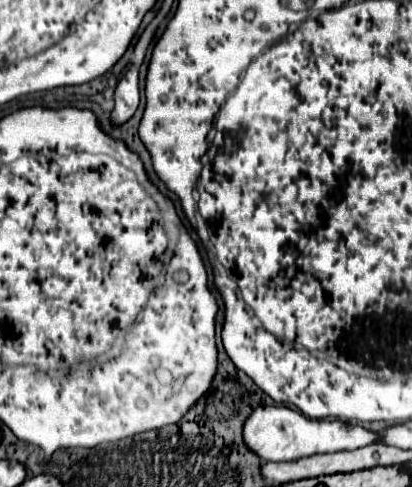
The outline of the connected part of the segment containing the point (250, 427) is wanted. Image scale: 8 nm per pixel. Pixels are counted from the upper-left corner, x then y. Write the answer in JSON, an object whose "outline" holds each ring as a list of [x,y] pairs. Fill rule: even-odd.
{"outline":[[[260,405],[244,423],[244,441],[262,461],[296,461],[318,453],[334,453],[344,449],[360,449],[378,439],[376,433],[344,421],[314,421],[286,405]]]}

